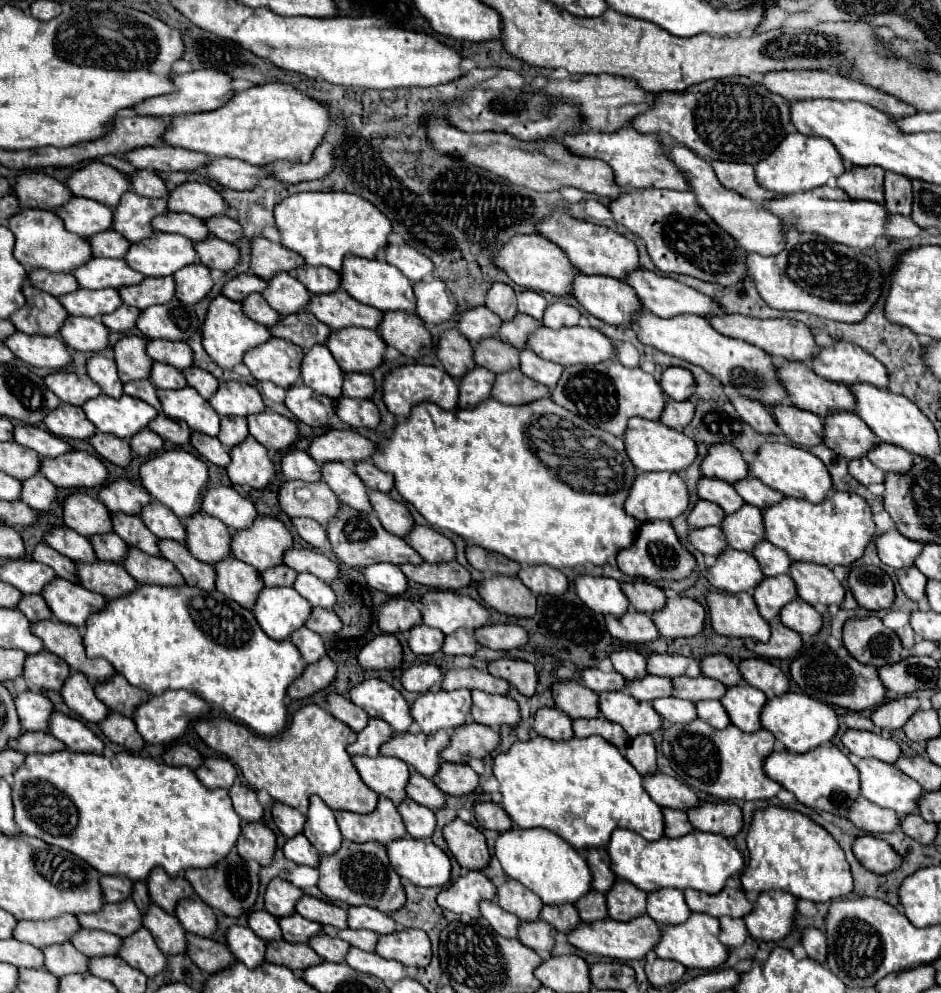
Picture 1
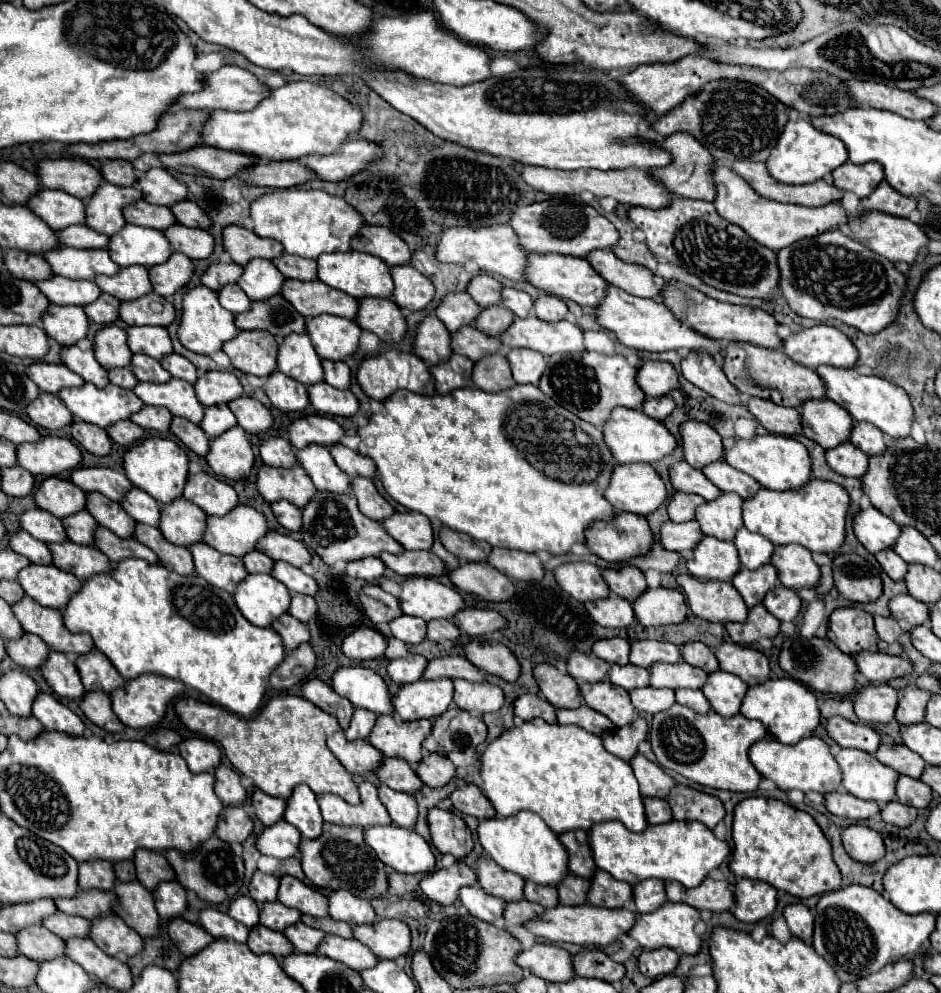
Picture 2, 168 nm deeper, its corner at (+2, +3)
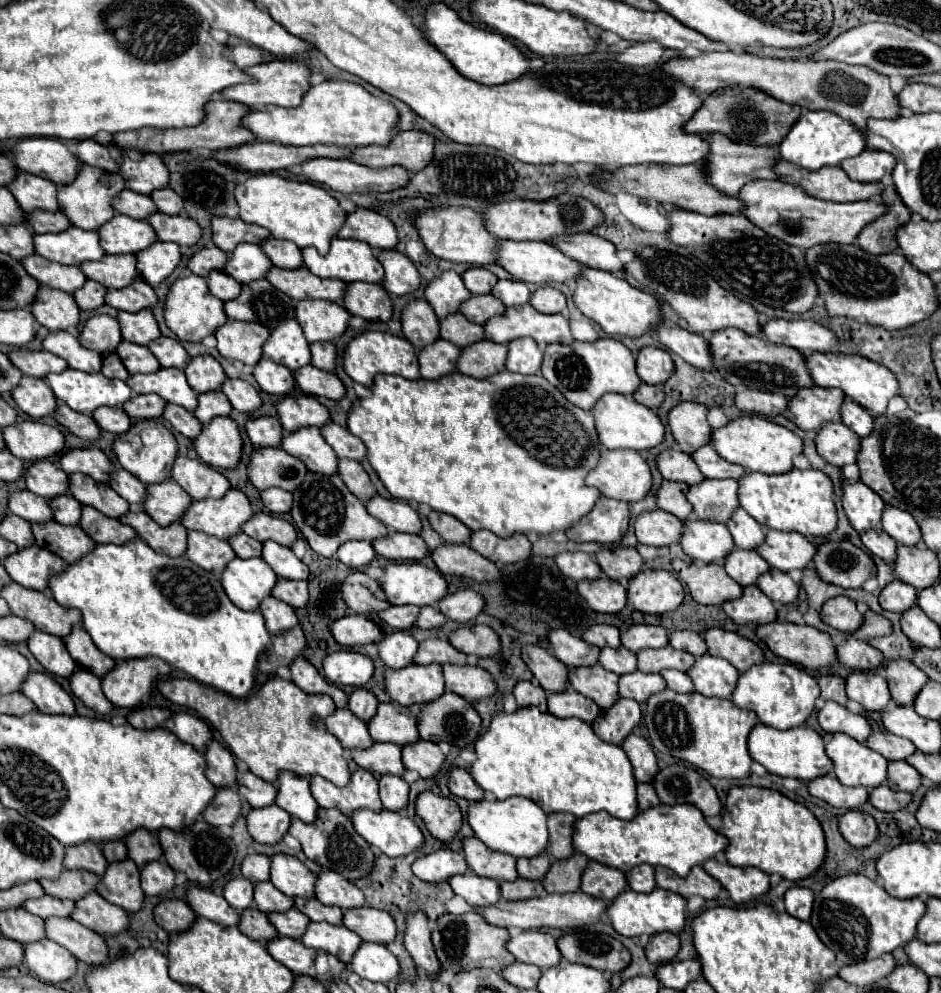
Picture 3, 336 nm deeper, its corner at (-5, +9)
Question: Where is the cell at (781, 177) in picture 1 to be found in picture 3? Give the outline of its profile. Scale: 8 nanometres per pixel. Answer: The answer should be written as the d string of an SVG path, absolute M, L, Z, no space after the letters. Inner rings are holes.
M803 111L799 121L789 129L783 143L779 145L781 159L795 163L803 169L815 171L825 165L841 165L843 159L857 157L865 149L865 139L857 127L841 119L831 111Z

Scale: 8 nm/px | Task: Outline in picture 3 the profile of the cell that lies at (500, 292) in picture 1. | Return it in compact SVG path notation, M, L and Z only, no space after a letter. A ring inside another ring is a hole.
M473 267L463 273L463 281L465 281L465 287L473 295L487 295L487 293L491 293L493 285L497 283L497 277L483 267Z

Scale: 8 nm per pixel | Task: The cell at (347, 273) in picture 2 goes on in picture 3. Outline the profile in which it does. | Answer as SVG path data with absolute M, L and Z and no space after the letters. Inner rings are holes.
M335 237L327 255L319 255L317 249L303 249L303 259L305 267L323 279L339 279L345 283L381 283L385 275L373 249L355 239Z

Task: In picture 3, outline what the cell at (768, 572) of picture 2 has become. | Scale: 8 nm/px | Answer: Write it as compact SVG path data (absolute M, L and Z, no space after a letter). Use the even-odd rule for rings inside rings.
M733 549L725 561L727 573L743 587L755 585L757 577L769 571L769 563L757 553L757 551L743 551L743 549Z

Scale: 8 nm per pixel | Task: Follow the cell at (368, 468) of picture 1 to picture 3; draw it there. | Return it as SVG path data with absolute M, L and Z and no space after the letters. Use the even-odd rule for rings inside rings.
M327 423L321 429L325 441L335 449L339 459L351 459L351 461L363 461L367 457L367 449L365 445L359 441L359 437L355 437L353 433L349 433L347 429L339 427L337 423Z

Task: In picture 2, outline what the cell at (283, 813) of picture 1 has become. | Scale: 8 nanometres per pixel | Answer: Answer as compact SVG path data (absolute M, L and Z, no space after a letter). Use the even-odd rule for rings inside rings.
M254 791L252 797L250 797L250 805L254 807L256 811L256 817L264 823L264 825L270 825L270 823L276 823L280 817L282 817L282 811L286 809L286 801L284 799L278 799L278 797L270 797L262 791Z

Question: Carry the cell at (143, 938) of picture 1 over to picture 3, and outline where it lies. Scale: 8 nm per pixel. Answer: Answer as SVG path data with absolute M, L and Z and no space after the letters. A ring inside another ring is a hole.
M89 893L89 897L79 899L71 919L97 931L99 935L117 935L129 929L129 915L125 909L105 901L99 893Z

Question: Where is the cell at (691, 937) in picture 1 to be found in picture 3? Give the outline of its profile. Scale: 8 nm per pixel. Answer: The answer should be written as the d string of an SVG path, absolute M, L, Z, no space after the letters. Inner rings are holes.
M627 889L621 893L607 909L607 915L615 927L617 933L625 937L651 937L655 933L681 933L685 929L685 911L687 911L687 899L683 899L677 893L669 893L665 889L655 889L651 893L635 893Z

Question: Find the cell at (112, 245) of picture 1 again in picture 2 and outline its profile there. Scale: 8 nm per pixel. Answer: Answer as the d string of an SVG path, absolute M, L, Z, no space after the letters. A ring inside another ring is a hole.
M72 225L62 231L54 231L58 235L58 241L68 247L80 247L80 249L106 249L108 237L102 233L96 233L88 229L86 225Z

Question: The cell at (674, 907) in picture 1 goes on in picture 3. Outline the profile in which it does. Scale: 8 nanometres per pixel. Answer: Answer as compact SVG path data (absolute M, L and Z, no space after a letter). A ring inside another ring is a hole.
M639 865L631 869L627 875L627 883L629 883L629 889L637 893L651 893L657 887L655 869L651 865Z

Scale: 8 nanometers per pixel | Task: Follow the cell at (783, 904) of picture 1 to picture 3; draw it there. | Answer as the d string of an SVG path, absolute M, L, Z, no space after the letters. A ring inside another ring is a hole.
M715 859L707 861L703 867L705 867L707 873L711 873L729 891L731 899L737 905L759 899L759 897L767 895L769 889L771 889L769 875L765 871L757 869L757 867L741 869L741 867L729 865L729 863L721 865Z

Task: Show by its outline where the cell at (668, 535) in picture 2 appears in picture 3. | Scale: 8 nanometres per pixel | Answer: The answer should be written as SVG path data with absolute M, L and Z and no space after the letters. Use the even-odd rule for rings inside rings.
M649 511L643 513L635 521L635 535L641 543L653 547L667 547L679 543L681 529L685 529L685 521L673 517L665 511Z

